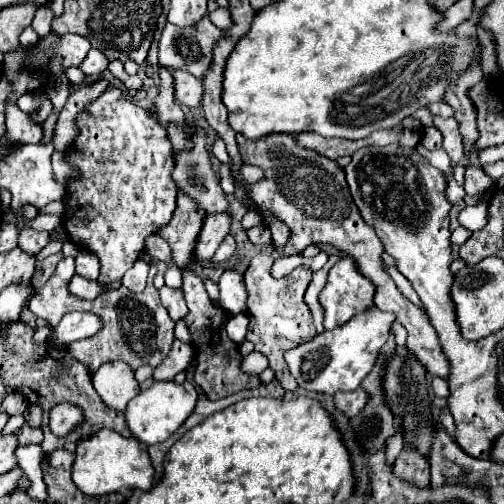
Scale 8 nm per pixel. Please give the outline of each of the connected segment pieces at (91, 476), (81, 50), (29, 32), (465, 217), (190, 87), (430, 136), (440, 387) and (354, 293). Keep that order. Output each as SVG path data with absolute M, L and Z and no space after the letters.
M100 429L88 439L82 439L80 443L76 443L72 481L82 493L90 497L114 493L120 489L148 491L154 481L154 469L152 469L152 463L148 461L148 453L140 447L140 443L134 437L124 439L120 433L112 429Z
M66 33L66 35L60 37L60 43L54 49L50 49L48 53L52 55L52 51L56 51L56 49L64 57L64 67L80 65L84 61L84 57L88 55L88 51L90 51L90 41L86 37Z
M26 27L26 29L24 29L24 33L20 35L20 47L24 47L24 49L36 47L36 45L38 45L38 41L40 41L40 37L36 35L36 31L34 31L32 27Z
M484 193L480 201L472 207L464 207L458 215L458 223L470 231L480 231L488 223L488 207L490 207L490 193Z
M166 67L174 77L174 97L178 103L188 105L192 109L200 109L200 93L204 91L200 85L200 79L196 79L190 73L184 73L180 69Z
M426 127L422 135L422 145L426 149L440 149L442 147L442 133L436 127Z
M440 377L432 378L432 390L437 397L448 398L450 395L450 389L447 380Z
M340 257L332 269L330 269L330 275L328 275L328 283L324 287L324 291L320 293L320 303L324 307L324 327L326 329L336 329L336 327L342 327L344 323L348 323L354 315L370 309L374 305L374 293L376 293L376 287L372 281L368 281L356 261L352 257Z

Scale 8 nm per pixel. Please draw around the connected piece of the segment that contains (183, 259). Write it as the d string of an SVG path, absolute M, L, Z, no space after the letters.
M178 193L178 205L172 221L157 231L160 237L170 243L172 259L176 265L192 263L192 249L202 229L202 221L204 217L196 213L196 207L188 201L188 197L184 197L184 193Z

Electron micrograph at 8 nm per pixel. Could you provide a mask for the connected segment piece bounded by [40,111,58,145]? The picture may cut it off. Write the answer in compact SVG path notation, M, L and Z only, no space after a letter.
M52 111L50 115L48 115L48 119L42 123L42 145L48 145L50 143L50 139L52 139L52 135L54 135L54 127L56 127L56 119L58 119L58 115L56 115L56 111Z

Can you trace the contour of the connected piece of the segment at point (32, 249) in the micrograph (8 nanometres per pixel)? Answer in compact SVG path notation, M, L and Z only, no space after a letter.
M26 231L20 233L20 241L18 247L24 249L24 253L28 255L36 255L38 251L42 251L48 245L48 235L46 233L38 233L38 231Z

